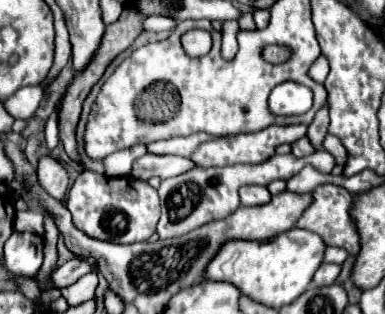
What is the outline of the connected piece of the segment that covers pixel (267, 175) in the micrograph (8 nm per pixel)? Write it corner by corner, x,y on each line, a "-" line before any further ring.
318,150
306,158
296,158
294,154
278,156
274,154
266,162
260,164
234,164
234,166
224,166
224,168
192,168
180,176
166,178
162,180
158,194
162,202
162,218
158,222
158,236
164,238
178,238
180,234
188,234
212,220
226,218
240,206
238,198
238,188
246,184
270,184
272,180
290,180
294,174
298,174
306,164
312,164
324,174
330,174
332,168
336,166
332,154
326,150

